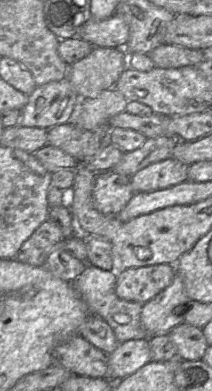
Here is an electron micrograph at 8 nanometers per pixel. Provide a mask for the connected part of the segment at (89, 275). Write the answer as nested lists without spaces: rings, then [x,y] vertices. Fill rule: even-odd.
[[[88,265],[72,283],[86,303],[90,315],[102,318],[114,331],[121,344],[129,340],[150,338],[141,323],[141,311],[144,304],[119,298],[115,292],[118,273],[115,270],[102,270]]]

